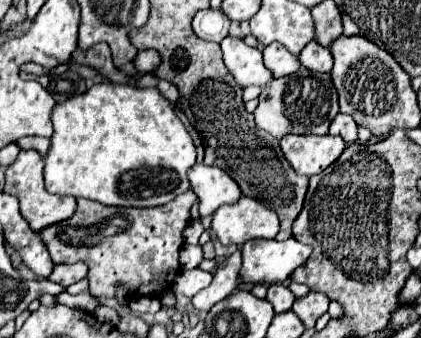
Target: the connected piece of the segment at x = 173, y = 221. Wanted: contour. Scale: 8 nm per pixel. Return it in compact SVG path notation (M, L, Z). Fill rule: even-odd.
M186 191L162 207L118 209L80 197L74 217L46 227L40 231L40 237L54 263L82 261L88 265L90 291L98 299L116 299L118 287L128 295L160 295L172 285L180 271L178 253L184 243L182 231L190 221L194 201L194 191ZM94 227L102 231L100 239L94 239Z

